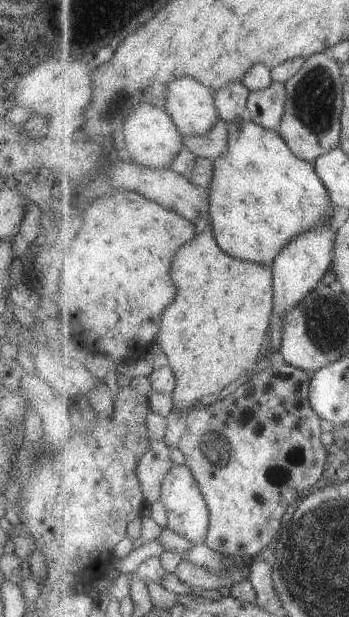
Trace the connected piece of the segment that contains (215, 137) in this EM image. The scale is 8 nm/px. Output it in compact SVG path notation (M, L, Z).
M220 119L205 136L183 135L183 142L198 158L210 158L216 161L229 147L230 128L226 120Z

